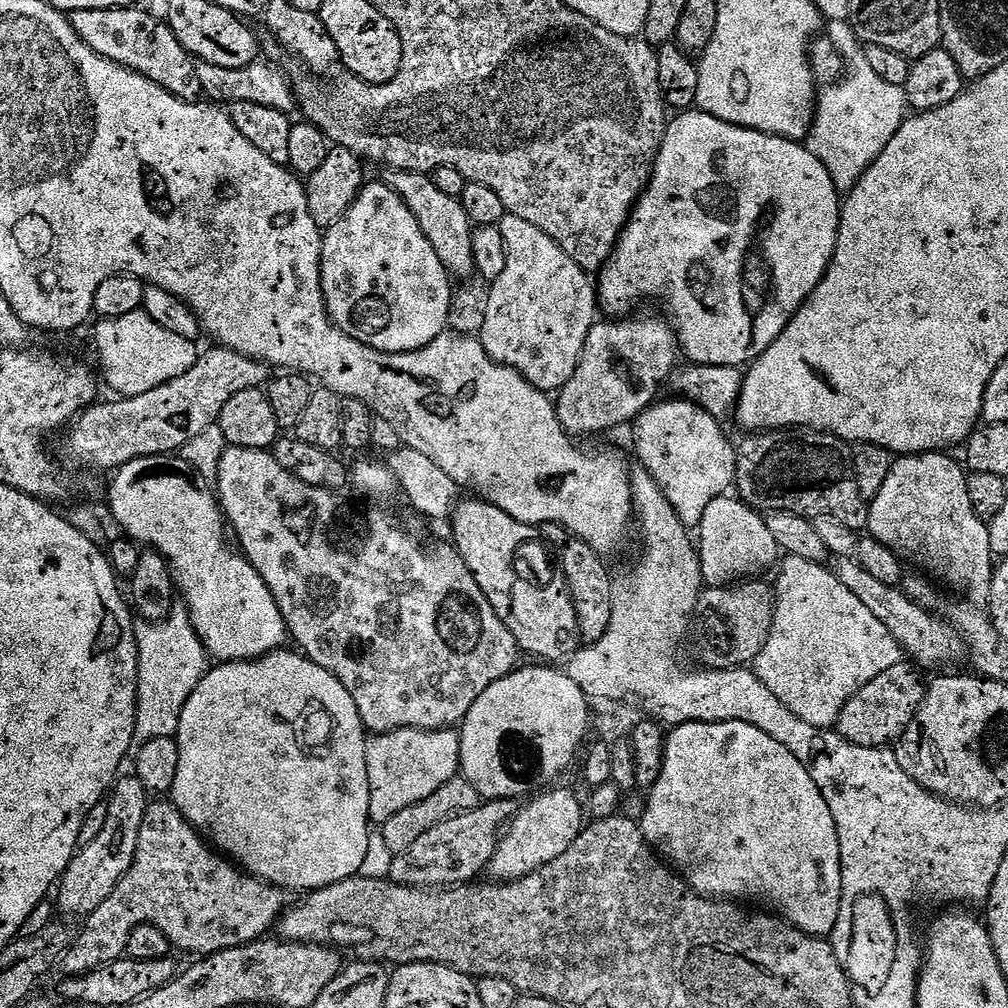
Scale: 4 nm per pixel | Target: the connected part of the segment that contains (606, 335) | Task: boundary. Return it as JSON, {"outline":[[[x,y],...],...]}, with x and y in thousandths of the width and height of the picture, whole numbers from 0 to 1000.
{"outline":[[[634,313],[607,315],[590,321],[581,335],[569,372],[551,394],[552,410],[558,423],[561,427],[571,425],[572,434],[626,422],[648,402],[655,393],[655,385],[657,389],[663,373],[671,365],[673,342],[666,320],[651,313]]]}

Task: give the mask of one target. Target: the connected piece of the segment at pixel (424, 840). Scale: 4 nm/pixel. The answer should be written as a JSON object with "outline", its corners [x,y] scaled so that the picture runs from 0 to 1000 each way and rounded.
{"outline":[[[485,794],[478,796],[470,804],[458,806],[455,810],[447,810],[439,813],[435,819],[423,823],[407,843],[389,850],[389,868],[387,872],[392,877],[408,877],[411,881],[442,881],[453,877],[467,877],[473,872],[477,864],[483,862],[490,851],[492,839],[496,835],[498,826],[503,822],[506,814],[514,805],[512,794]]]}

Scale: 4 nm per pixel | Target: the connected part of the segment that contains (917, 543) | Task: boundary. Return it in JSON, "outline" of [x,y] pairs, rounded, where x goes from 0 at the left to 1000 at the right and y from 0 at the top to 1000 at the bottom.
{"outline":[[[936,447],[893,452],[875,478],[875,486],[862,499],[860,527],[898,557],[914,560],[934,580],[941,579],[945,588],[976,601],[986,566],[980,520],[966,510],[957,461],[940,452]]]}

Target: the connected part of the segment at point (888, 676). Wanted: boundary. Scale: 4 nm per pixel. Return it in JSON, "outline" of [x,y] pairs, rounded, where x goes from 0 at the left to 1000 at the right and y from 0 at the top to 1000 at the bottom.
{"outline":[[[894,657],[883,661],[883,665],[871,669],[867,677],[859,677],[859,681],[855,681],[855,685],[851,685],[851,688],[847,688],[843,696],[839,696],[832,714],[827,719],[828,725],[844,738],[851,740],[876,742],[888,739],[903,720],[907,708],[911,708],[917,695],[919,674],[917,675],[916,669],[918,670],[905,657]]]}

